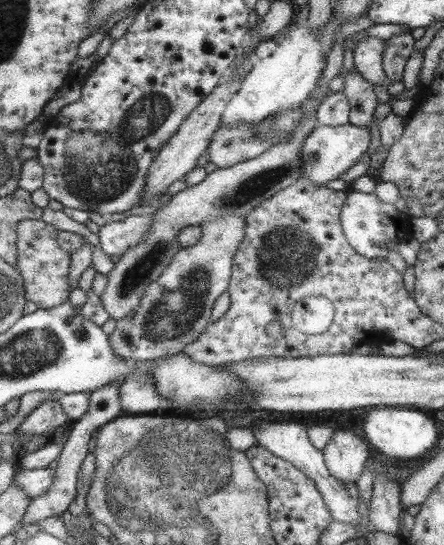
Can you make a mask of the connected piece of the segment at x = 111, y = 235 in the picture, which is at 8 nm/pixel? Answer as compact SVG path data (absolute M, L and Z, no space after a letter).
M153 214L130 215L122 221L107 221L105 226L94 228L102 251L110 257L121 256L132 246L139 244L151 228Z

